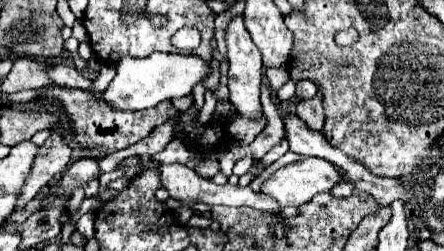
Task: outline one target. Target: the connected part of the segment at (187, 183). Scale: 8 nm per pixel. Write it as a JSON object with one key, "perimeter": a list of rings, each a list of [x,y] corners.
{"perimeter":[[[184,164],[160,166],[160,180],[162,180],[162,188],[166,188],[174,200],[178,200],[182,206],[188,206],[188,208],[192,208],[200,200],[200,202],[210,204],[210,206],[216,206],[216,204],[224,204],[224,206],[250,206],[250,208],[256,208],[260,212],[272,212],[272,214],[278,214],[282,210],[270,196],[254,192],[248,186],[246,188],[230,186],[230,184],[216,186],[212,180],[206,180],[206,178],[198,176],[192,168],[184,166]]]}

